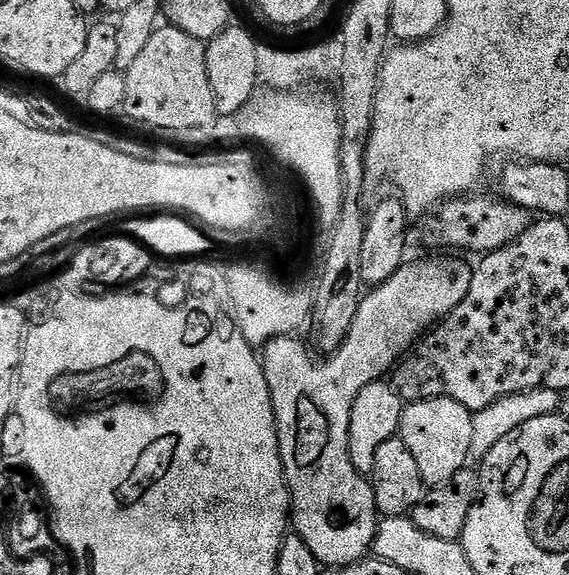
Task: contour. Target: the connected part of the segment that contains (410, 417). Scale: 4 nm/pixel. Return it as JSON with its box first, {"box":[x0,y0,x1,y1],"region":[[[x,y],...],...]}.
{"box":[398,398,474,487],"region":[[[435,398],[426,402],[414,402],[405,405],[398,437],[404,441],[406,448],[410,448],[414,461],[418,463],[418,472],[422,472],[425,487],[440,486],[444,482],[450,481],[455,474],[461,473],[467,467],[464,465],[470,462],[472,458],[470,439],[474,436],[473,417],[473,411],[449,398]]]}

